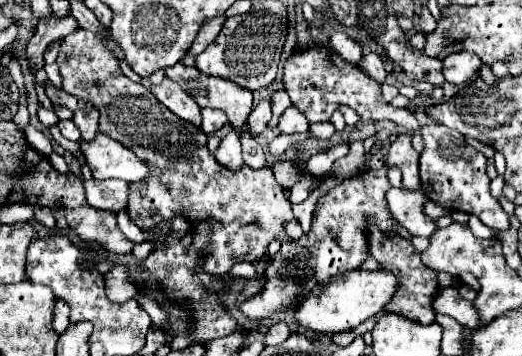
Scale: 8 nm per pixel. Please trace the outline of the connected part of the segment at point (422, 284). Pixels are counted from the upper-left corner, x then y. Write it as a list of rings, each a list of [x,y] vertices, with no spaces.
[[[375,224],[367,226],[367,240],[369,240],[369,254],[381,264],[383,270],[391,272],[399,282],[397,284],[399,290],[393,294],[393,298],[385,306],[385,312],[395,312],[411,320],[419,320],[421,324],[435,322],[435,310],[431,308],[431,292],[439,288],[437,274],[419,260],[419,252],[415,252],[413,244],[407,238],[389,236],[387,232],[381,232],[379,226]]]

